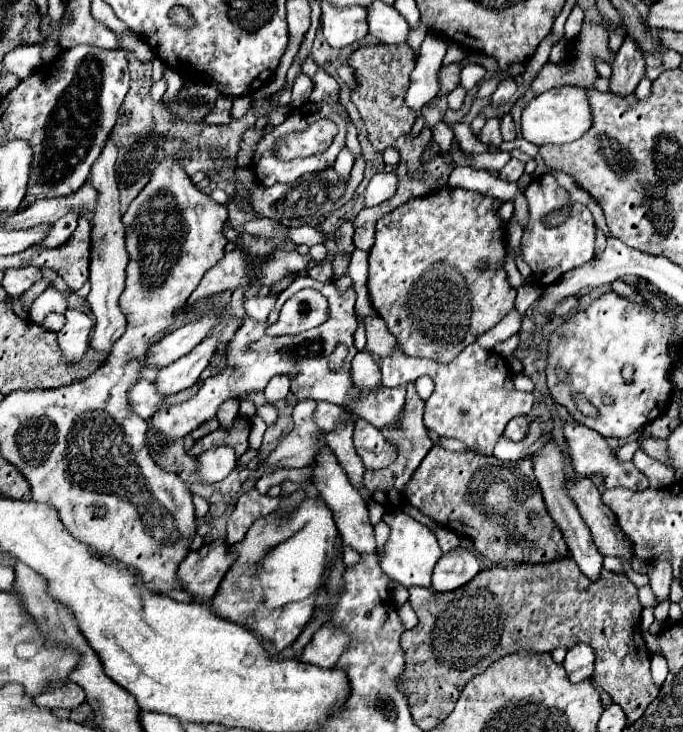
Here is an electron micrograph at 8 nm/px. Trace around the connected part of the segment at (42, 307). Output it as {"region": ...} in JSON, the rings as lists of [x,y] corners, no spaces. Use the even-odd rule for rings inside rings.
{"region":[[[46,289],[30,307],[30,321],[36,323],[36,325],[42,325],[44,323],[44,317],[48,313],[64,313],[68,309],[68,301],[66,301],[66,295],[56,291],[56,289]]]}

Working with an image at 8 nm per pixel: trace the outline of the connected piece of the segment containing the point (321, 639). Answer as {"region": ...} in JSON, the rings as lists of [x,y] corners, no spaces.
{"region":[[[322,625],[312,641],[304,647],[302,655],[298,657],[302,663],[310,663],[310,665],[318,665],[322,669],[330,669],[338,657],[342,655],[342,651],[348,645],[348,635],[334,629],[330,625]]]}

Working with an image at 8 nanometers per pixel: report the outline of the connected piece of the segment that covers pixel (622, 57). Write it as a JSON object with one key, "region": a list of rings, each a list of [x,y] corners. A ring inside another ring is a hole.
{"region":[[[626,37],[614,63],[612,63],[612,77],[610,77],[610,93],[614,95],[632,95],[640,79],[644,77],[644,57],[636,47],[632,37]]]}

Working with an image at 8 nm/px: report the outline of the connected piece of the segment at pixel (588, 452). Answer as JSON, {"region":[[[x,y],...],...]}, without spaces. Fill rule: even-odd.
{"region":[[[564,423],[562,429],[564,429],[566,445],[568,445],[568,455],[572,459],[572,467],[578,477],[590,477],[594,473],[602,473],[608,489],[626,487],[632,491],[644,491],[648,487],[648,479],[634,467],[634,463],[620,463],[600,433],[588,429],[582,423]]]}

